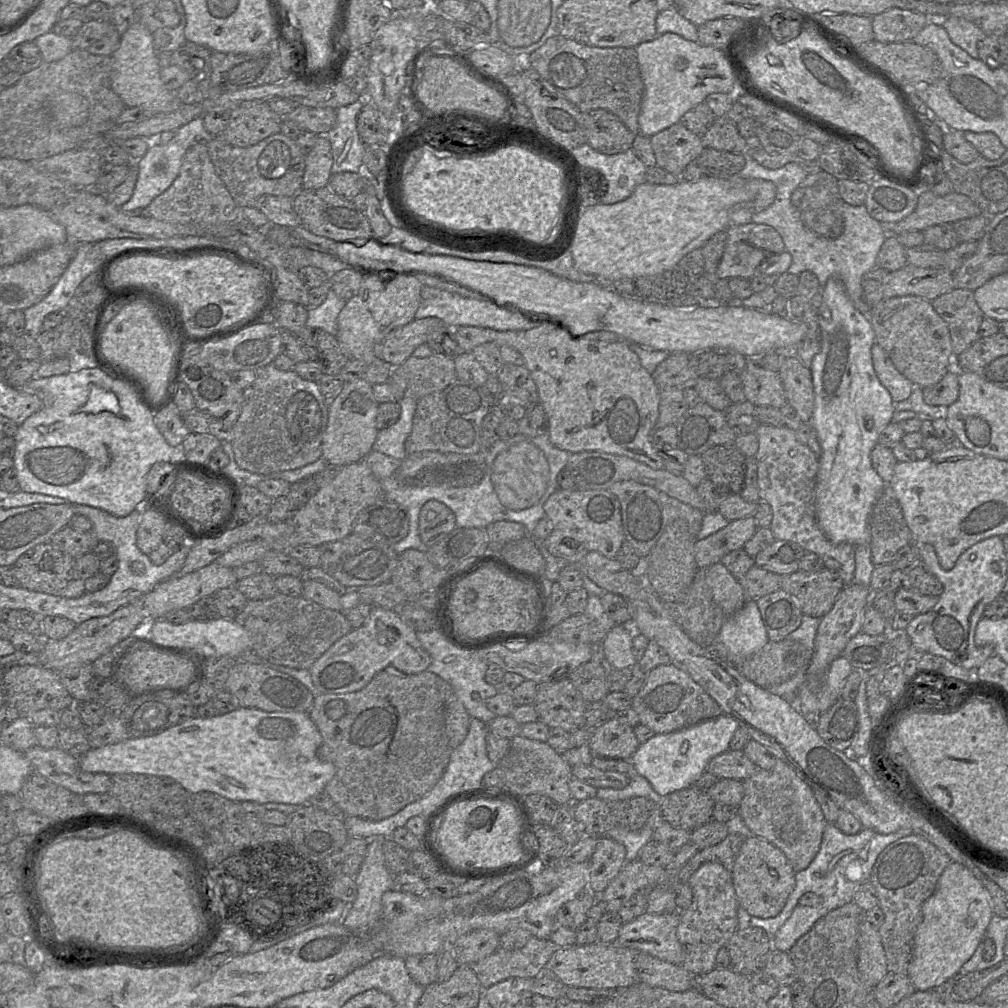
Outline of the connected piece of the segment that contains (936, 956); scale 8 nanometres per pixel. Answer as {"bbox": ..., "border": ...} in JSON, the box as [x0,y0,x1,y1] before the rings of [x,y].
{"bbox":[908,862,993,991],"border":[[[951,862],[940,875],[935,891],[922,905],[922,920],[917,927],[908,977],[916,991],[932,990],[959,973],[962,965],[974,954],[993,916],[988,891],[965,866]]]}

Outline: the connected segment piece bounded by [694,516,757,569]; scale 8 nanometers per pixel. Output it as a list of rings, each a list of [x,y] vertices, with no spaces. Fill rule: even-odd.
[[[753,516],[729,521],[719,531],[695,542],[695,560],[699,569],[719,563],[721,559],[734,550],[743,549],[746,542],[756,532]]]

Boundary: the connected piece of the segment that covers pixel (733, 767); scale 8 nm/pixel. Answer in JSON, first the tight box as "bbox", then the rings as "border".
{"bbox":[707,750,757,780],"border":[[[727,750],[714,757],[707,765],[707,772],[719,779],[745,780],[753,776],[757,766],[744,754],[743,750]]]}

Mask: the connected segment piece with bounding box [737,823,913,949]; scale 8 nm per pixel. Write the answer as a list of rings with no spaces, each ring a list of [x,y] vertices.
[[[827,823],[824,831],[823,837],[821,841],[820,849],[810,863],[810,865],[795,874],[795,888],[789,895],[787,902],[782,909],[782,911],[773,918],[757,918],[751,916],[745,909],[739,906],[737,910],[738,917],[738,929],[745,929],[748,927],[760,927],[762,928],[771,939],[772,949],[773,949],[773,939],[778,932],[778,930],[784,925],[786,920],[791,916],[793,909],[799,905],[800,897],[806,892],[813,892],[823,897],[822,907],[826,908],[827,911],[832,911],[836,908],[839,908],[847,903],[853,901],[853,897],[857,889],[866,881],[870,880],[870,875],[872,872],[872,868],[876,862],[878,855],[891,843],[897,841],[900,838],[906,837],[913,834],[913,831],[908,828],[899,829],[893,833],[889,834],[881,834],[874,830],[863,828],[859,833],[848,835],[843,833],[841,830],[837,828],[834,823]]]

